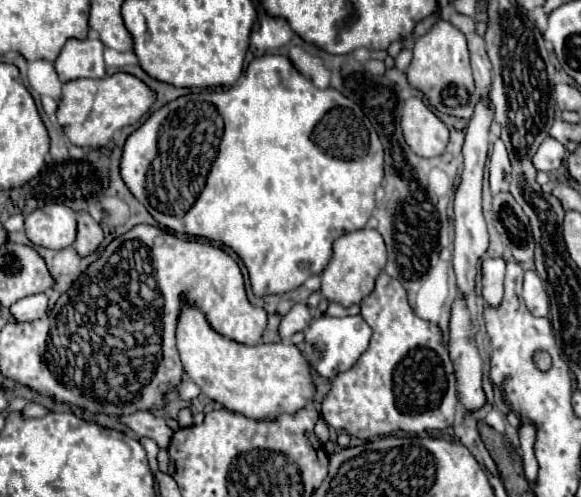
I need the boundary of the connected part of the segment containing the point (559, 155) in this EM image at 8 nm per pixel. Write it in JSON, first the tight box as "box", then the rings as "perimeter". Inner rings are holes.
{"box":[533,137,565,173],"perimeter":[[[547,137],[541,143],[541,147],[537,149],[537,153],[533,155],[533,165],[537,171],[551,173],[551,171],[557,171],[561,167],[563,157],[565,157],[565,147],[559,141]]]}

